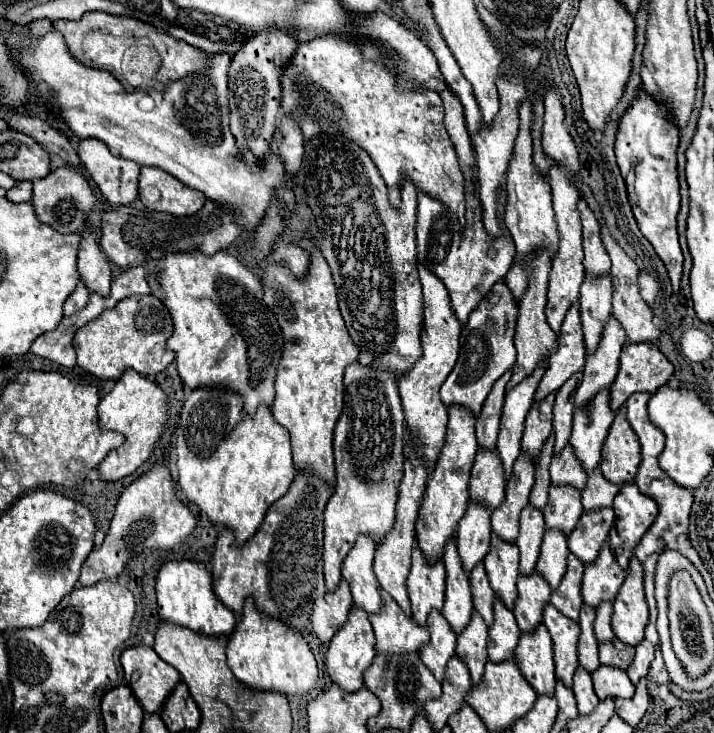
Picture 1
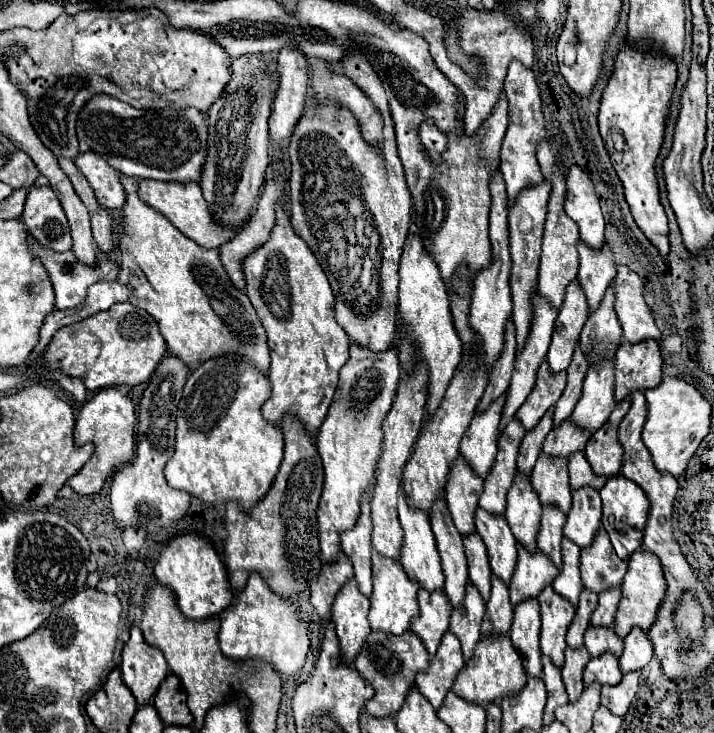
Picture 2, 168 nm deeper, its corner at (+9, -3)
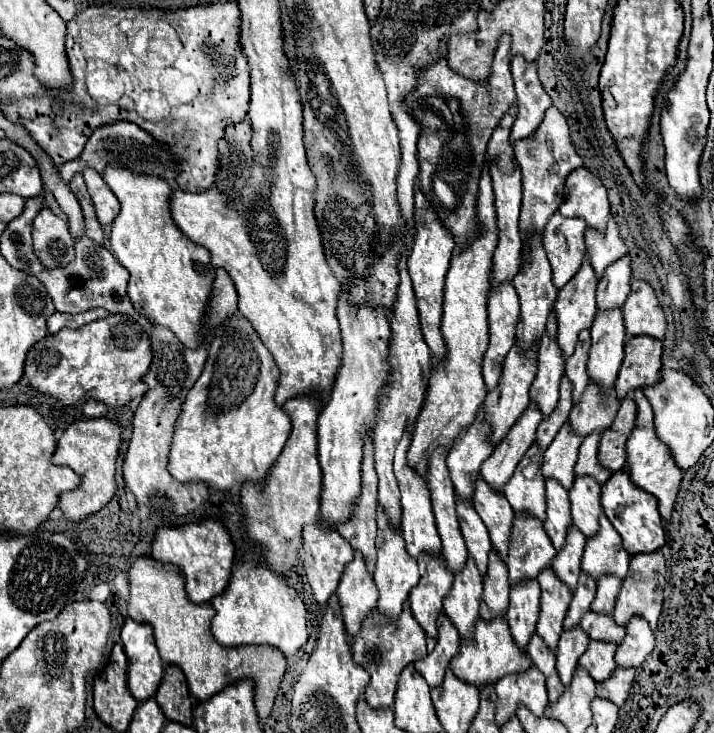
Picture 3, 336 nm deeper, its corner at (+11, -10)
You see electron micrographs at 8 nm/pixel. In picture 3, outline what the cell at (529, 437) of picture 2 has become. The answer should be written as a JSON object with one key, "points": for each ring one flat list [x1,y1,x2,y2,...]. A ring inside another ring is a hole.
{"points":[[563,377,561,381,561,393,559,393,559,405,557,409,539,423,537,427,537,437,535,437,535,445,541,449,547,449,549,443,553,441,555,433,561,429,561,425,567,421,569,411,573,409,573,401,571,401,571,383,567,377]]}

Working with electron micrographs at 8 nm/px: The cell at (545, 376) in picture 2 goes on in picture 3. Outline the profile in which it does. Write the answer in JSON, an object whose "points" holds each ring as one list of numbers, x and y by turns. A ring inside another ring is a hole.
{"points":[[551,313,547,321,547,329,541,337,539,351,537,351,537,375,531,385,531,403,543,413,547,419,559,401,559,385,561,377,565,375,565,357,557,347,557,323,555,313]]}

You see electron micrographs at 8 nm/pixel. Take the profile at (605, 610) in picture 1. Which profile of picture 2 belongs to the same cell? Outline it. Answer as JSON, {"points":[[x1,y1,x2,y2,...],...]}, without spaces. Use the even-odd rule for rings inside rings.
{"points":[[607,588,599,594,599,604,591,614,591,626,613,626,617,604,621,598,619,588]]}

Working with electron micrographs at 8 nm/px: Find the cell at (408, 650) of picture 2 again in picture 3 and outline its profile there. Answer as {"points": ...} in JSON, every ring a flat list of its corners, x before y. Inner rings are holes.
{"points":[[405,603,405,611,397,619,397,623,387,623,387,619,383,619,383,615,377,609,371,615,367,615,365,627,361,627,359,635,351,639,351,649,353,649,355,665,363,667,371,675,369,687,365,689,365,701,373,709,393,707,393,699,395,699,397,681,399,681,401,671,407,665,411,665,413,661,425,659,425,655,427,655,425,631,413,619,411,611,409,611,409,603]]}

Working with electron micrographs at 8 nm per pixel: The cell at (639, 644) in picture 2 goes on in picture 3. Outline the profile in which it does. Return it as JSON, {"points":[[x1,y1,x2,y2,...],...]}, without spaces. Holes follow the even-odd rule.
{"points":[[633,617,627,623,627,635,615,651,615,663,619,667,641,667,649,653,655,649,655,637,647,621]]}

